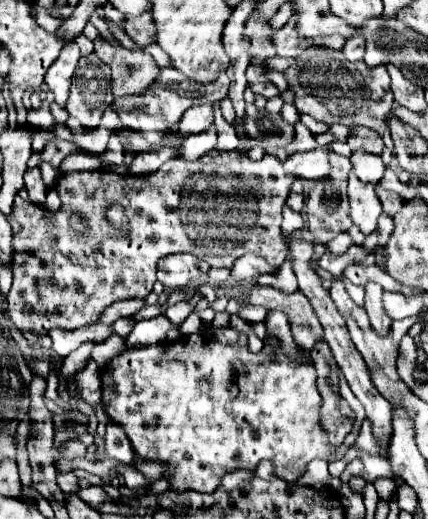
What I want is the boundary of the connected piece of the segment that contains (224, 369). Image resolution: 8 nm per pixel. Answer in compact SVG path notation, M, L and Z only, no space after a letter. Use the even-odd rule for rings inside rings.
M211 327L195 335L185 335L169 343L169 347L133 347L101 369L103 405L109 421L125 429L133 454L173 465L175 477L171 487L175 491L193 489L213 493L225 473L237 469L253 471L261 459L275 463L277 477L297 481L309 461L335 461L329 433L319 419L321 395L317 391L317 371L311 359L287 357L275 337L265 339L259 357L263 357L261 363L257 363L257 357L247 349L247 337L231 327L221 331Z

